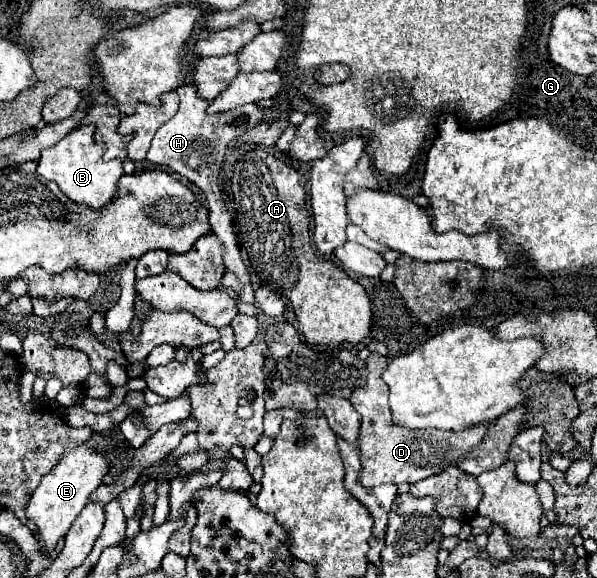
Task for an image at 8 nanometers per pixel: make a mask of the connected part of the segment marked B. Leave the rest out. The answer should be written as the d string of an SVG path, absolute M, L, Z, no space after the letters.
M80 126L66 134L58 144L46 148L38 162L38 174L46 180L58 184L58 188L76 204L84 204L88 208L102 208L116 194L118 178L124 174L122 160L104 160L104 148L94 142L94 126Z

